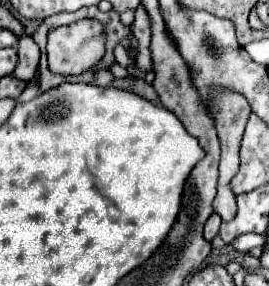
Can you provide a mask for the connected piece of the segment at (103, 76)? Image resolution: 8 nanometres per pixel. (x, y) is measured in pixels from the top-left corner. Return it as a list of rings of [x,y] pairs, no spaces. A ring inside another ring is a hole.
[[[97,68],[94,69],[94,82],[101,87],[110,87],[112,85],[112,81],[114,80],[114,76],[108,70]]]

